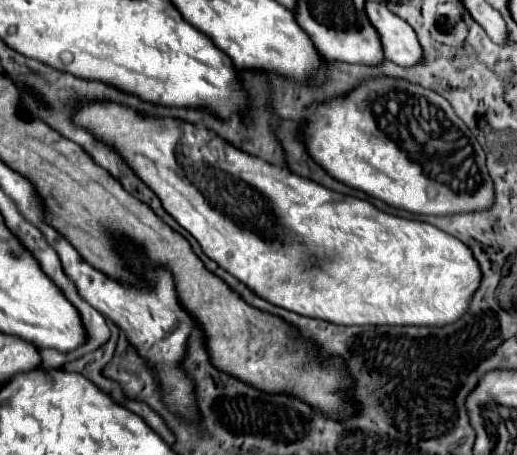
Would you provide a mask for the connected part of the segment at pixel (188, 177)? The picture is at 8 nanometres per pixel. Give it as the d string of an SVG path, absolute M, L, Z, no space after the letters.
M90 104L90 106L84 106L76 112L74 122L92 130L98 138L104 138L108 144L112 144L128 160L128 164L134 168L134 172L140 174L140 178L158 194L166 212L170 212L170 216L198 240L198 244L202 246L202 252L208 258L212 258L220 268L224 268L234 278L244 282L260 298L264 298L264 300L268 300L268 302L272 302L280 308L292 310L292 312L302 314L302 316L320 318L320 320L332 322L332 324L342 324L342 326L352 326L352 324L356 324L356 326L366 326L366 324L374 324L374 326L448 326L448 324L458 322L468 312L470 300L474 298L474 294L476 294L476 290L482 282L480 264L474 258L472 250L462 240L446 234L444 230L440 230L432 224L386 214L386 212L378 210L374 204L370 204L366 200L328 190L328 188L324 188L324 186L320 186L312 180L296 176L290 170L282 170L282 168L272 166L272 164L268 164L260 158L254 158L246 152L240 152L234 146L228 146L226 142L222 142L218 136L204 130L202 126L190 126L190 124L182 124L182 122L176 122L176 120L142 118L134 110L118 106L118 104Z

